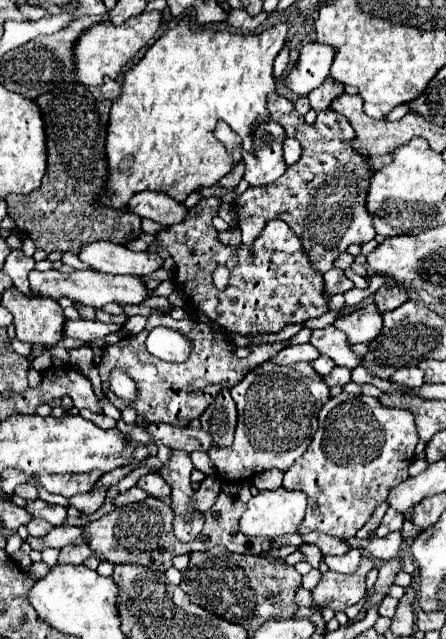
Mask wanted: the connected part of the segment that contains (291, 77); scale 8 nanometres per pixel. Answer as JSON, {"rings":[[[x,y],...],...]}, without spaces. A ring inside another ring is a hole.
{"rings":[[[306,44],[300,50],[300,58],[296,60],[294,68],[284,74],[284,84],[296,94],[306,96],[314,88],[322,86],[328,78],[330,64],[334,58],[334,50],[324,44]]]}

